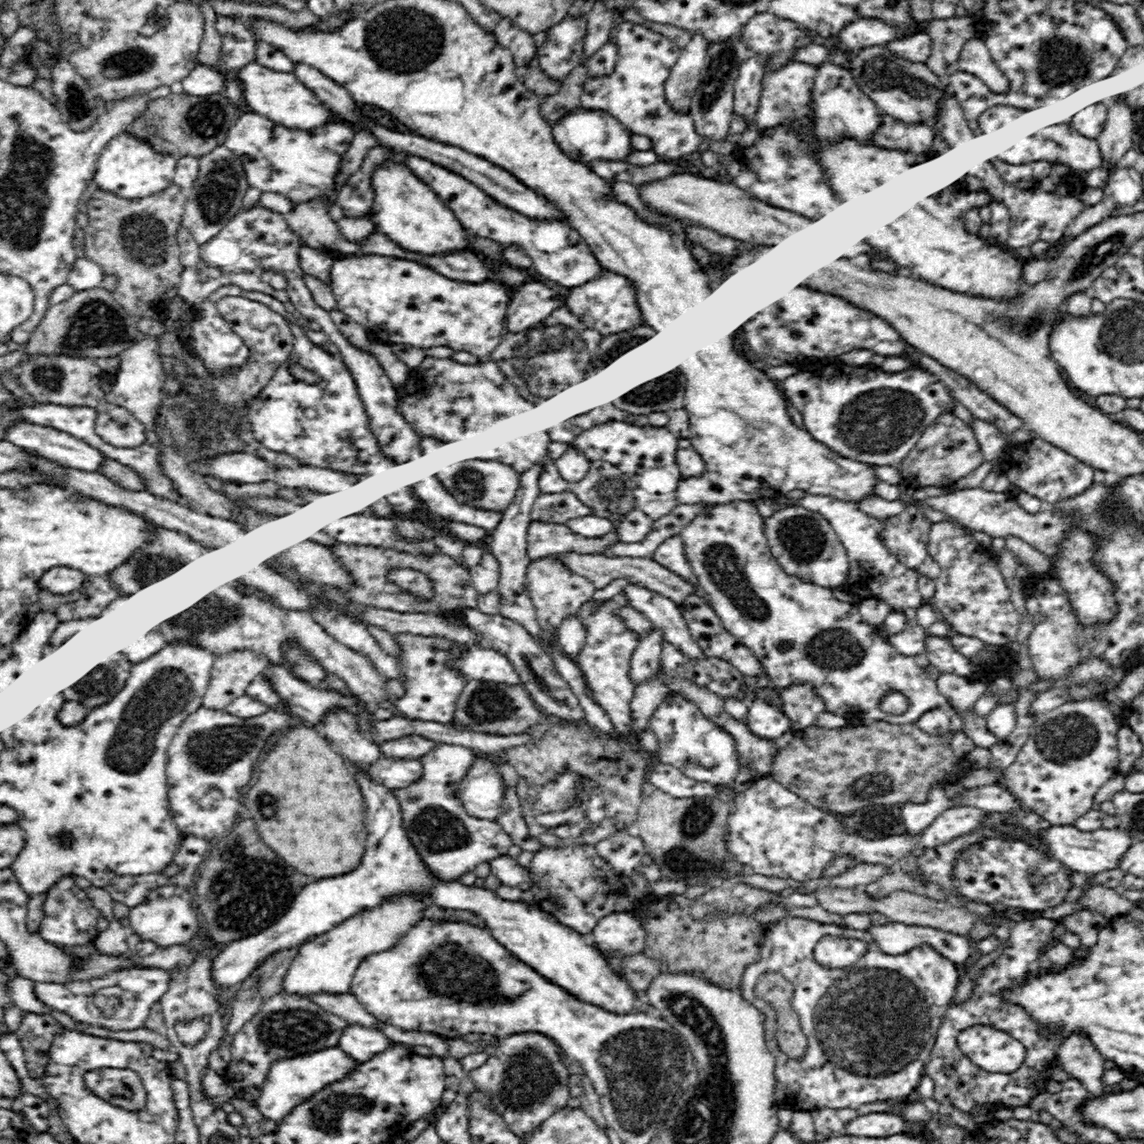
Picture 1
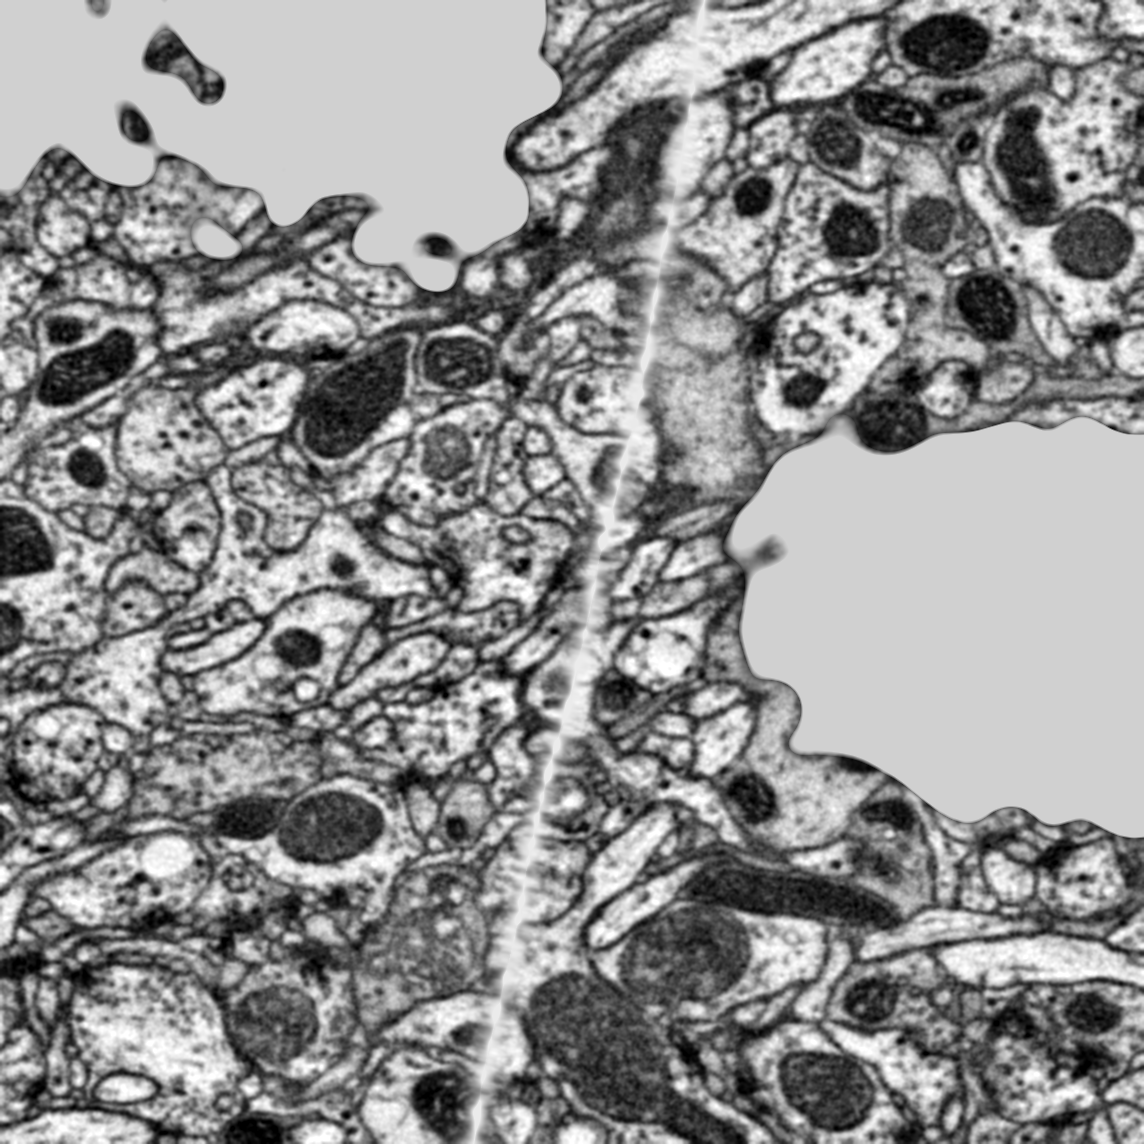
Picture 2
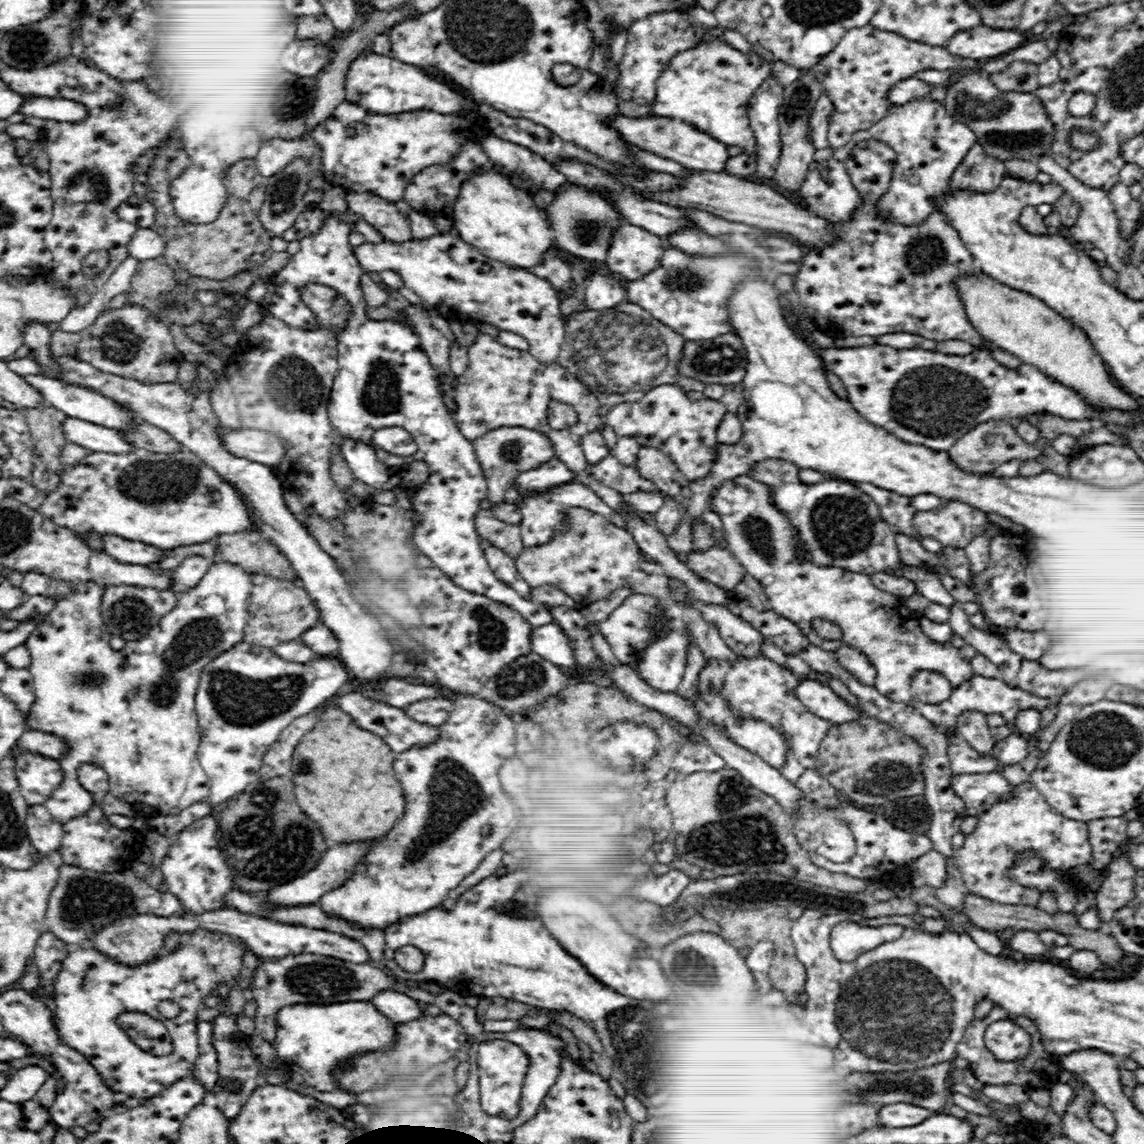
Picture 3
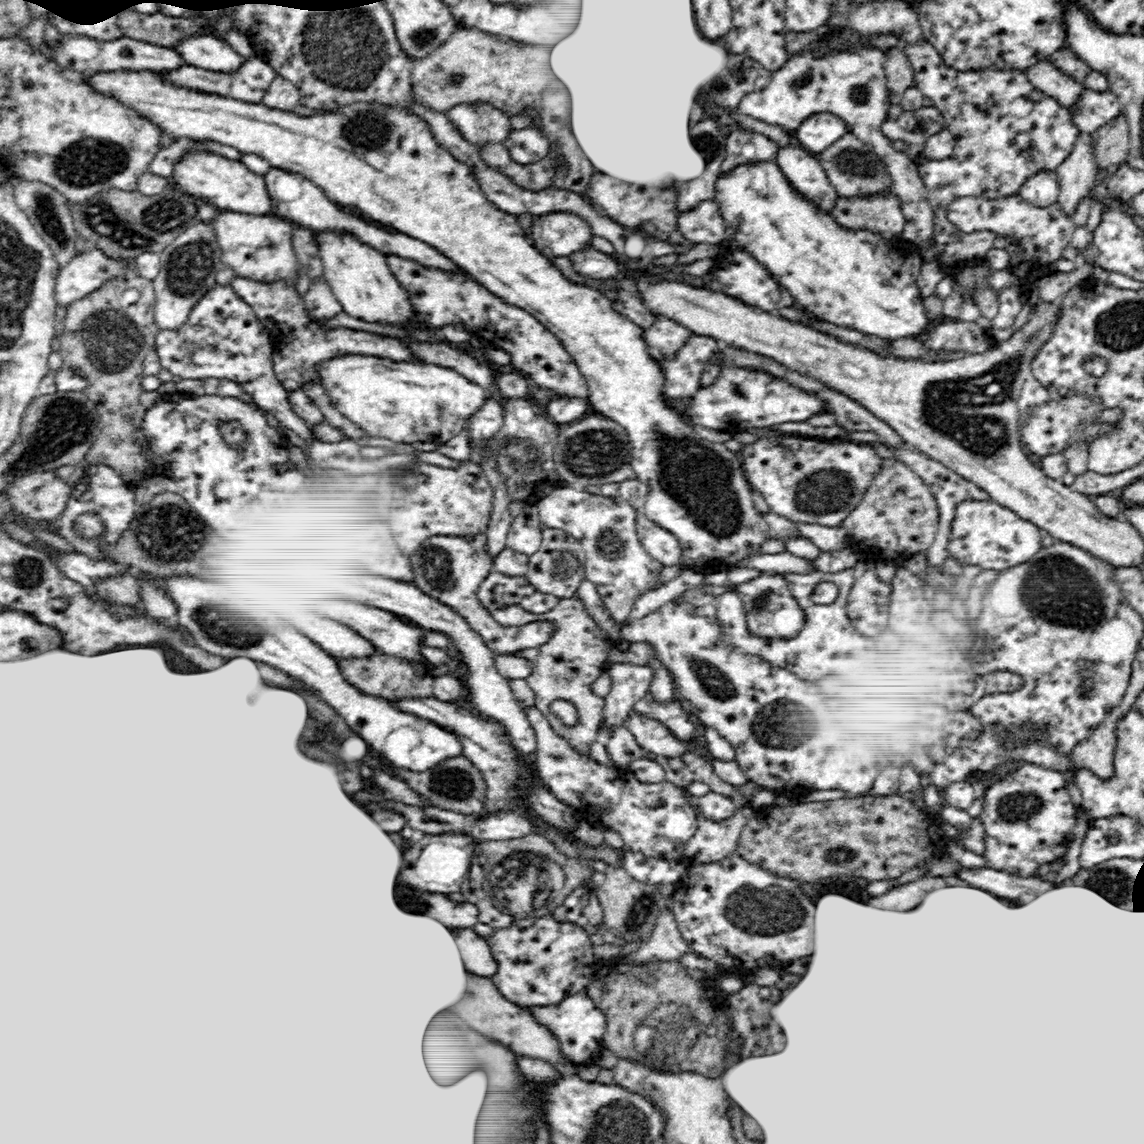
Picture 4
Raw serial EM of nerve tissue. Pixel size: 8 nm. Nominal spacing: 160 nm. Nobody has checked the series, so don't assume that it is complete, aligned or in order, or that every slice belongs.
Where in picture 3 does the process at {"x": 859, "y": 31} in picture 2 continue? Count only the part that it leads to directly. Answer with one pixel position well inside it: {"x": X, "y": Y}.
{"x": 379, "y": 84}

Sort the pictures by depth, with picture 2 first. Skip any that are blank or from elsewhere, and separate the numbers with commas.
2, 4, 1, 3

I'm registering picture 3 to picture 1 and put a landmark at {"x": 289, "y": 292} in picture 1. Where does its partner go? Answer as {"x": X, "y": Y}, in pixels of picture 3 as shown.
{"x": 362, "y": 269}

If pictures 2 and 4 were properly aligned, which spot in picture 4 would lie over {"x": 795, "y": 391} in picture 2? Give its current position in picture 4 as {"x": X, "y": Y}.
{"x": 256, "y": 492}

